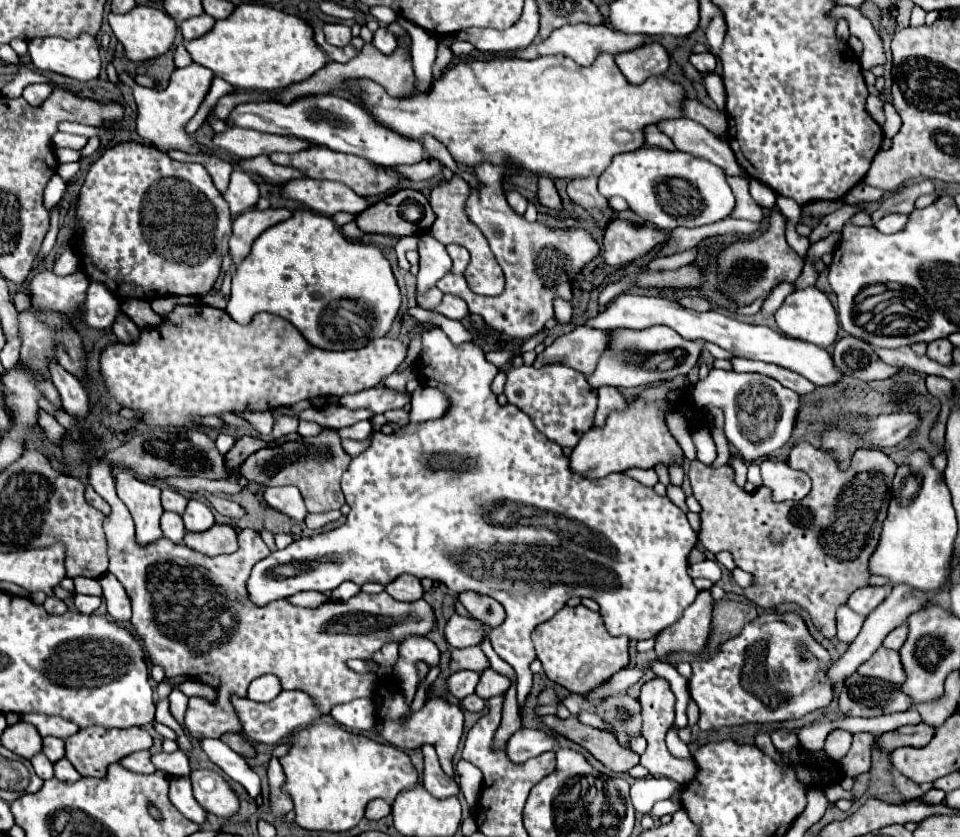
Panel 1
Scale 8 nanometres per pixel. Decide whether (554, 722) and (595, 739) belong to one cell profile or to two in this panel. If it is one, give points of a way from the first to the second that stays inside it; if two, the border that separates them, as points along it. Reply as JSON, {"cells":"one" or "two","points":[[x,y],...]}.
{"cells":"one","points":[[575,732]]}

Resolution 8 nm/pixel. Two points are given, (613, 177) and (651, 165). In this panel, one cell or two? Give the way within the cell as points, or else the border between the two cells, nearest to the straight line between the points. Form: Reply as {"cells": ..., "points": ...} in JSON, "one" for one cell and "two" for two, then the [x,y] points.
{"cells":"one","points":[[620,176],[635,159]]}

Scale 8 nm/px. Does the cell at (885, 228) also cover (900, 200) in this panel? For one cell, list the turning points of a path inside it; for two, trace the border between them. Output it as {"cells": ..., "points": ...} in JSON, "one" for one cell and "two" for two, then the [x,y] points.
{"cells":"two","points":[[876,224],[878,223],[879,219],[882,219],[884,216],[887,216],[888,214],[900,213],[908,215]]}

